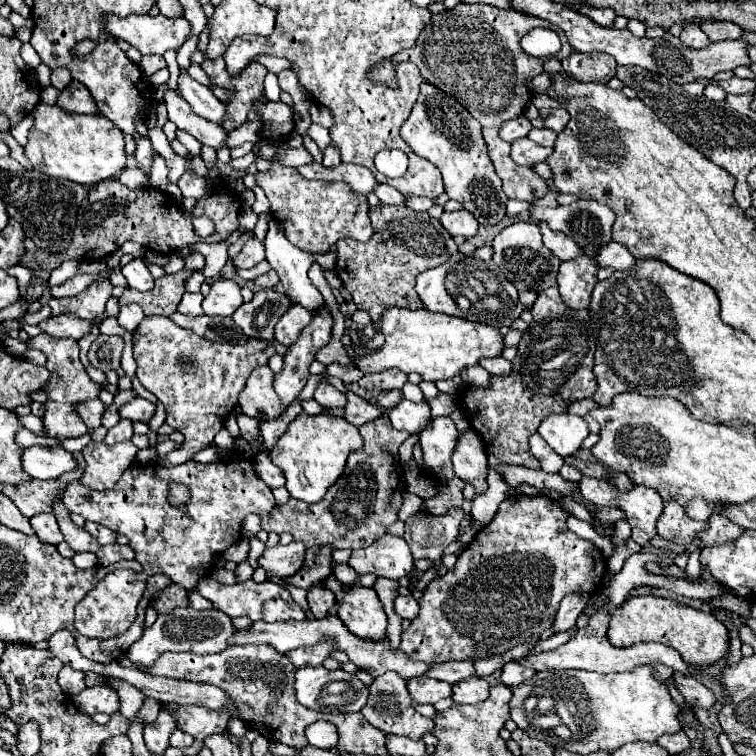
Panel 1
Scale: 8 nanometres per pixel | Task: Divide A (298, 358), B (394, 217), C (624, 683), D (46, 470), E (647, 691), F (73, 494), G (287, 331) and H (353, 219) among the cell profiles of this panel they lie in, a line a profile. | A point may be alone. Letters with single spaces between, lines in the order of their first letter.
A
B
C E
D
F
G
H

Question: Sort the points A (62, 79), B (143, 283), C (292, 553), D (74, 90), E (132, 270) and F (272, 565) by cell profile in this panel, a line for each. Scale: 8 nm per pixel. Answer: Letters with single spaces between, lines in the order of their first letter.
A
B E
C F
D

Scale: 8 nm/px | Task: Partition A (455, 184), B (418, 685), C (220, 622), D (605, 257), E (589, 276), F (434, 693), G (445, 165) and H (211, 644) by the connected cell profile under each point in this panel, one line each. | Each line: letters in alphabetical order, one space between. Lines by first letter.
A G
B F
C H
D
E

